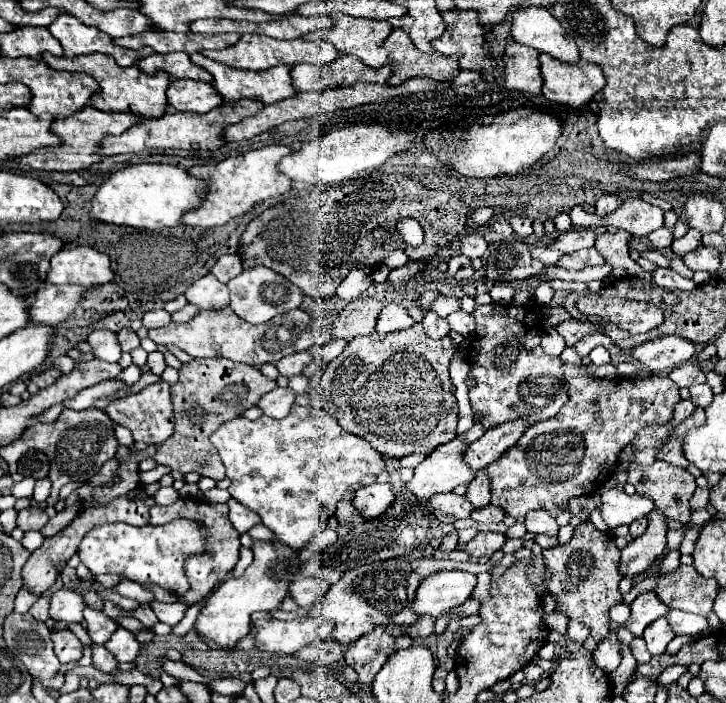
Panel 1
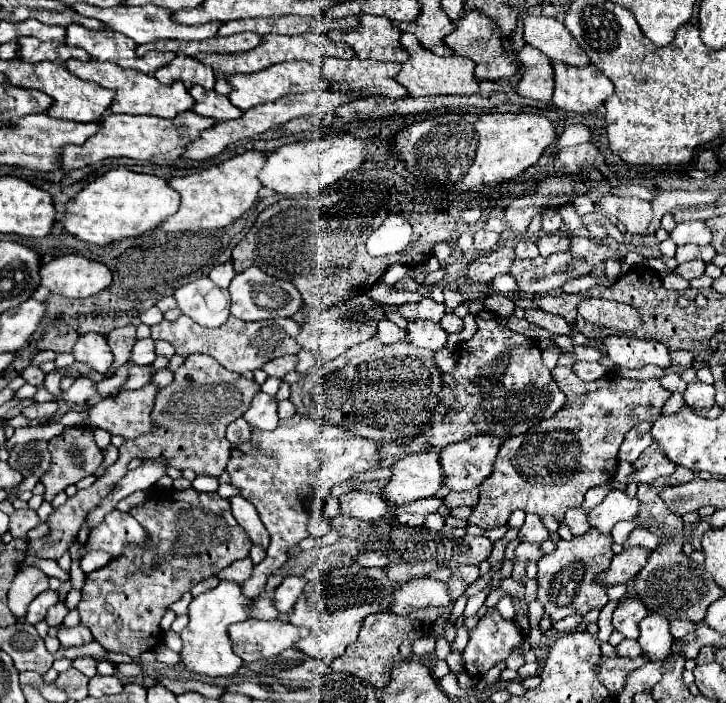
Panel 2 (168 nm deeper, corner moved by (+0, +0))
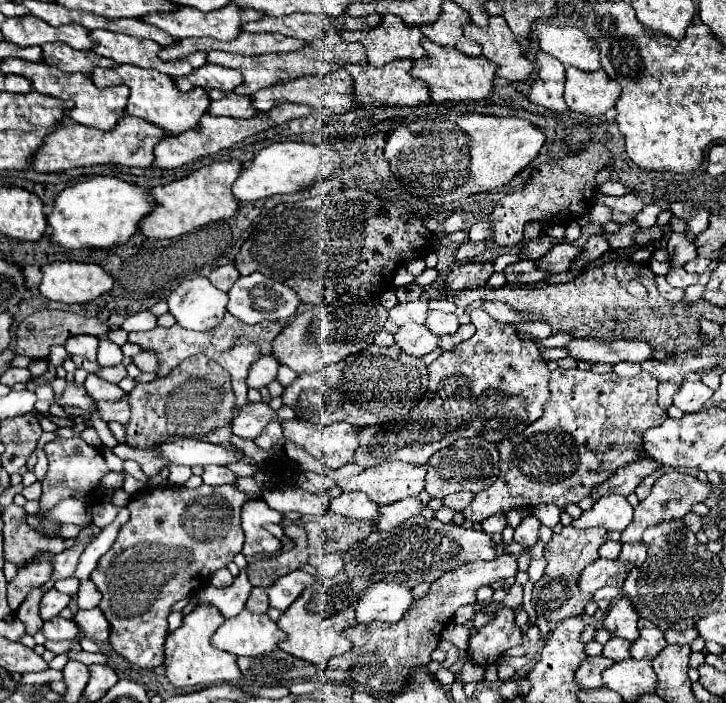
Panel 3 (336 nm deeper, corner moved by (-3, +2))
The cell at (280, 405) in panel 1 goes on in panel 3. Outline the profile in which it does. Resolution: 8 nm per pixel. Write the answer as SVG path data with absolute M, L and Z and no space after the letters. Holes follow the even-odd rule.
M247 402L239 410L237 418L233 418L231 428L233 428L233 434L247 440L255 440L273 418L275 418L275 412L267 402Z

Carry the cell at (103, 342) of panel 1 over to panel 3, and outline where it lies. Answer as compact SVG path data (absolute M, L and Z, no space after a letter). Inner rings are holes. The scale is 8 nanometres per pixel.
M75 336L65 342L65 348L71 356L79 354L91 362L97 360L97 346L99 346L99 338L95 336Z

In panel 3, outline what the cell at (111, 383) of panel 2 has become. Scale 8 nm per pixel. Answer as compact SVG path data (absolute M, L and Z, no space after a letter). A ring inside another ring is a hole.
M89 374L83 386L93 396L95 402L97 400L119 400L125 394L117 384L111 384L111 382L99 378L97 374Z

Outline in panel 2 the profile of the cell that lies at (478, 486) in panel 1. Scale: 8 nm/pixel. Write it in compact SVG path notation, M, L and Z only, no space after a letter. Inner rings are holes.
M478 488L470 490L470 492L450 492L444 498L444 504L448 508L456 508L456 506L470 506L470 508L474 508L478 504Z

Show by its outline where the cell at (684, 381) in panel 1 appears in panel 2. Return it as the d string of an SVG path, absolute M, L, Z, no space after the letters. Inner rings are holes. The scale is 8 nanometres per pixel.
M668 370L666 372L666 376L664 378L660 378L660 384L664 384L664 388L668 390L668 392L684 392L686 390L686 382L680 378L680 372L678 370Z

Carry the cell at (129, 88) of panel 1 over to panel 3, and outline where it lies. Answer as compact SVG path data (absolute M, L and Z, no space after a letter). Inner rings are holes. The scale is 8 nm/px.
M121 64L115 68L97 68L91 72L91 80L97 88L115 86L115 84L129 86L131 94L129 94L129 102L127 102L127 114L145 118L145 120L161 126L163 130L167 130L167 134L181 134L181 132L195 128L199 124L201 114L207 112L207 106L209 106L209 98L203 88L179 92L179 90L175 90L175 84L171 84L171 76L161 74L157 70L145 70L139 66L131 66L131 64Z

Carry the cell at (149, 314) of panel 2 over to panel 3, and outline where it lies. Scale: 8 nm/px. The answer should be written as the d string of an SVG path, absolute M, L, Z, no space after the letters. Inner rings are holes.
M143 310L143 312L131 316L129 320L125 320L121 328L127 332L133 332L133 330L149 330L153 326L157 326L157 316L151 310Z

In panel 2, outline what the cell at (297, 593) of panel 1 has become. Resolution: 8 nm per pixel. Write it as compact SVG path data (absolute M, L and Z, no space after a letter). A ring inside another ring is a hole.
M288 576L278 588L276 588L276 596L274 596L274 608L278 612L290 612L300 596L300 592L306 586L306 578L304 576Z

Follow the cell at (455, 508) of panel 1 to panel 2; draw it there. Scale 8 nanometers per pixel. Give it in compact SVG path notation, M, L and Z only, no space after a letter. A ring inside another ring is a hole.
M430 496L430 498L424 498L424 500L416 500L408 506L400 506L394 510L394 516L400 524L404 526L422 526L424 524L424 516L430 514L430 512L436 512L438 506L442 506L444 502Z

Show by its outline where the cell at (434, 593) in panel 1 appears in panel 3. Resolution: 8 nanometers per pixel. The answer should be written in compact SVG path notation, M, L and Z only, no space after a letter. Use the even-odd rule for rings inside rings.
M377 582L367 594L359 600L355 610L357 624L367 622L399 622L407 610L413 606L415 596L407 584L401 582Z

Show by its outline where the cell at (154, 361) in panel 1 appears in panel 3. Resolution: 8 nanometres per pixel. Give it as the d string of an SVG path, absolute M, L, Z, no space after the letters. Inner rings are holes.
M117 364L117 366L111 366L111 368L101 368L101 370L97 372L97 376L109 380L111 384L119 384L119 382L127 376L127 370L125 370L123 364Z

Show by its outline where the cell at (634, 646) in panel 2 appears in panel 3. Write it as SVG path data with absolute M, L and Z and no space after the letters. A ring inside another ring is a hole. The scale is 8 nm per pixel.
M615 636L615 638L611 638L611 640L605 644L603 656L611 658L611 660L615 660L615 662L621 662L621 660L625 660L625 658L631 658L629 648L631 648L631 642L629 642L629 640Z

